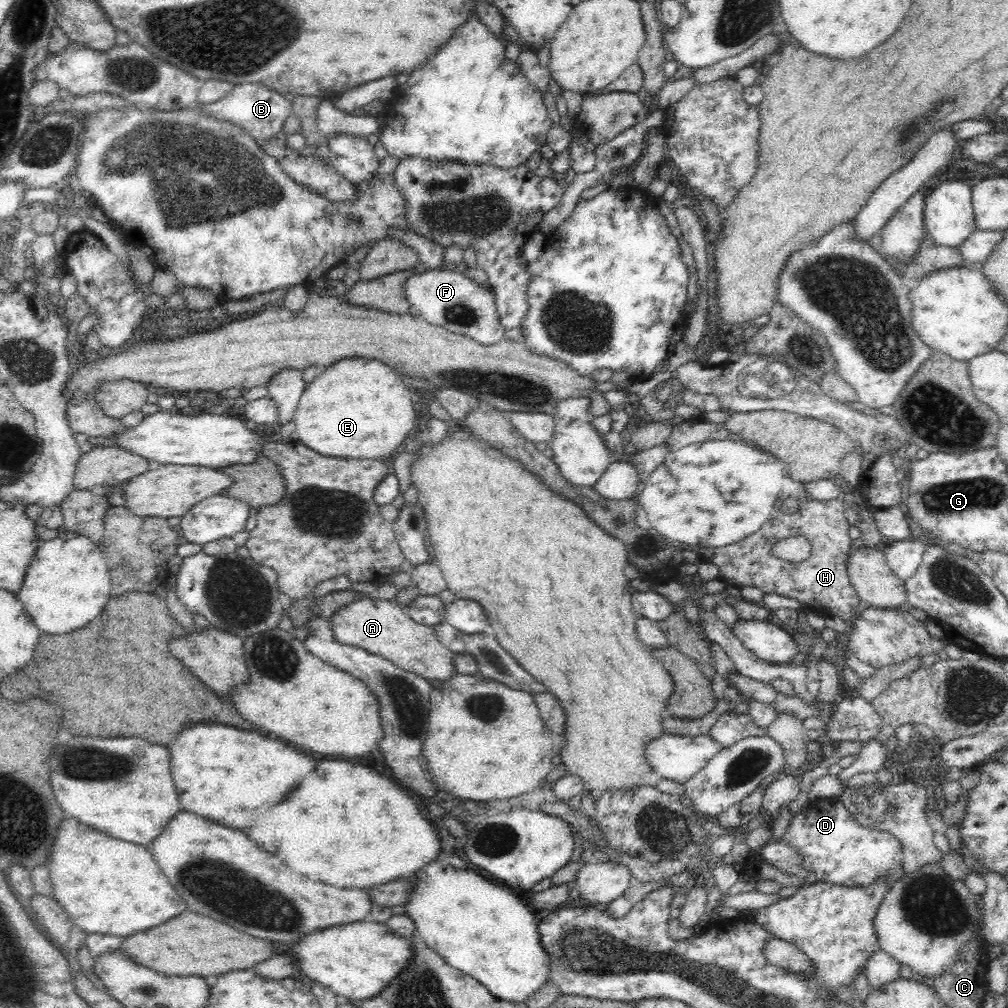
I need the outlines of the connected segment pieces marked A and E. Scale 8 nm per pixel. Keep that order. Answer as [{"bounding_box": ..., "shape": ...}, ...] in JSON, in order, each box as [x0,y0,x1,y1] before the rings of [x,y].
[{"bounding_box":[328,596,456,685],"shape":[[[368,596],[341,608],[336,614],[333,614],[328,619],[329,622],[331,622],[335,639],[340,644],[358,646],[371,652],[371,654],[374,654],[375,656],[390,661],[390,663],[399,666],[403,670],[407,670],[408,672],[412,672],[425,678],[429,682],[443,685],[445,681],[456,674],[453,663],[456,654],[451,650],[448,650],[448,647],[444,646],[437,639],[433,627],[416,624],[416,622],[406,614],[403,607],[398,604],[377,597]]]},{"bounding_box":[292,358,416,463],"shape":[[[347,358],[319,372],[296,407],[292,424],[299,442],[324,457],[356,459],[390,463],[397,452],[409,444],[416,413],[413,402],[416,393],[396,373],[377,360]]]}]

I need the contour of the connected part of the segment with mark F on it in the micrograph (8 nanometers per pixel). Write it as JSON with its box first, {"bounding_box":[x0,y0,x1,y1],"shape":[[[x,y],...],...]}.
{"bounding_box":[402,269,505,346],"shape":[[[432,269],[420,274],[414,273],[406,278],[402,291],[410,307],[415,308],[418,314],[433,326],[470,337],[484,346],[496,344],[503,339],[505,331],[498,321],[495,292],[493,289],[484,289],[482,285],[476,285],[464,272]]]}

